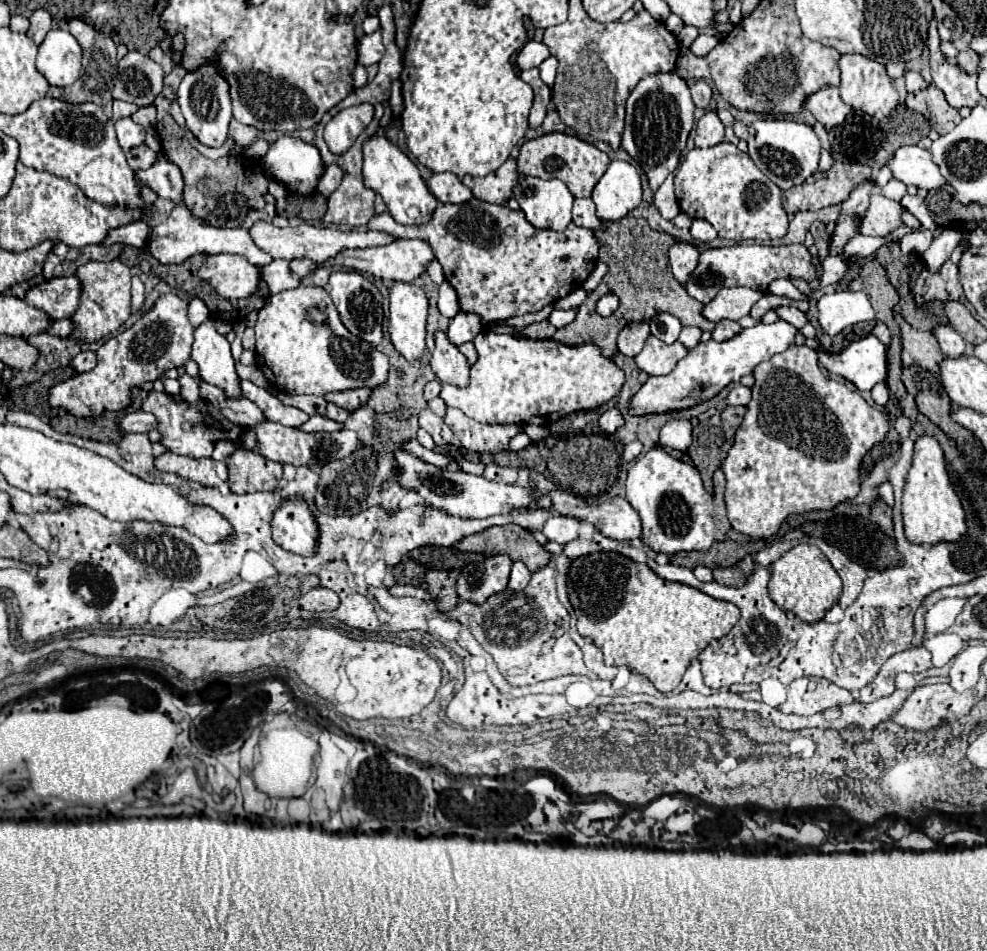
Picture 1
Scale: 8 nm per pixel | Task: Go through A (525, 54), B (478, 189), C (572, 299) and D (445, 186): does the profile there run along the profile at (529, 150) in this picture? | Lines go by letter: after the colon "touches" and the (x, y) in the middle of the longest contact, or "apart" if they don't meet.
A: apart
B: touches (517, 166)
C: apart
D: apart

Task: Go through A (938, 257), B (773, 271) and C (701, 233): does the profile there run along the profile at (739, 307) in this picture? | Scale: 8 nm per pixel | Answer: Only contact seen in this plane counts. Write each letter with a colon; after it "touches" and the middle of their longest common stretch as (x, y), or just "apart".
A: apart
B: touches (734, 286)
C: apart

